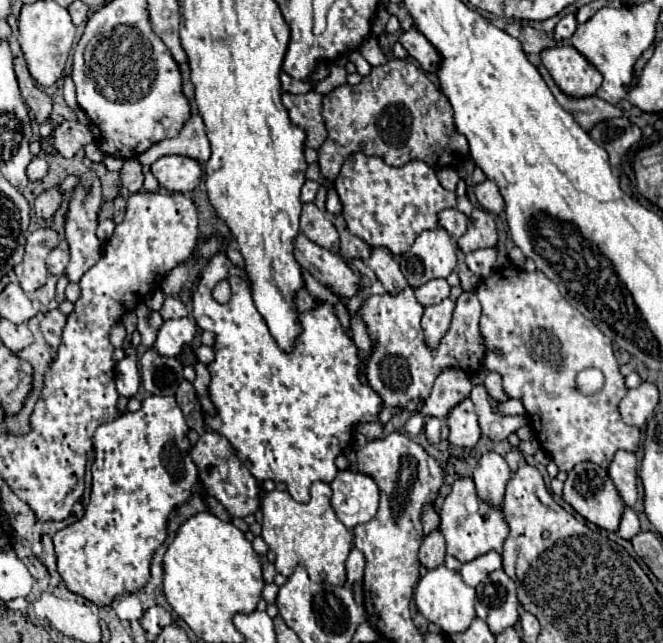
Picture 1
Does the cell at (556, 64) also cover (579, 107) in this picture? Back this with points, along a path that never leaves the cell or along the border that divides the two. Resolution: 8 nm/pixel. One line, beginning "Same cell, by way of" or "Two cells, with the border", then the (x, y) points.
Two cells, with the border (541, 63), (549, 71), (551, 78), (553, 78), (563, 94), (571, 96), (571, 98), (586, 98), (587, 96), (595, 95)

